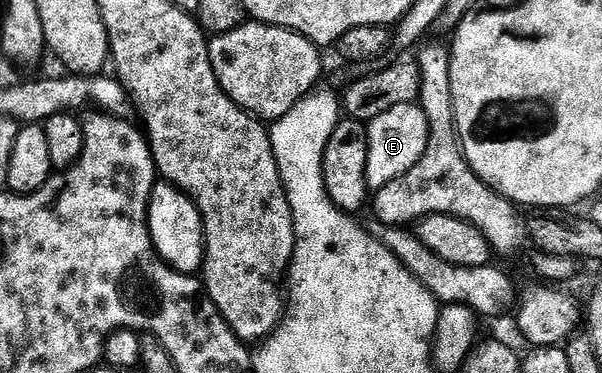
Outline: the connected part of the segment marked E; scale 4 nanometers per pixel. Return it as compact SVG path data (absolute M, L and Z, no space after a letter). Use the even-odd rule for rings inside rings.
M417 103L396 106L368 124L369 156L367 157L367 181L370 192L384 191L390 183L401 179L421 160L429 147L429 126L423 109Z

